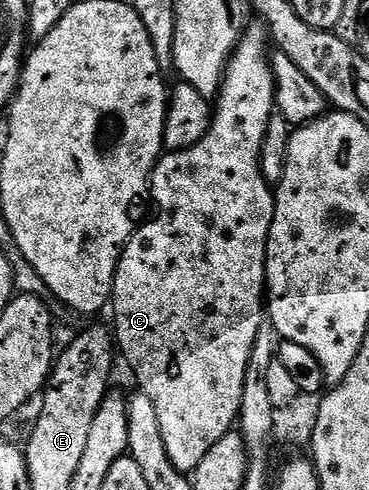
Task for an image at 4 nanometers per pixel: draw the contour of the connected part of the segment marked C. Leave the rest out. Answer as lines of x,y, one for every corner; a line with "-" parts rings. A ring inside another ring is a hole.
255,22
255,25
253,25
253,26
252,26
252,28
251,28
251,25
250,25
250,27
248,27
248,28
247,28
247,29
246,29
246,31
244,31
244,33
243,33
243,38
242,38
242,40
240,40
240,42
239,42
239,44
238,44
238,46
237,46
237,47
236,47
236,48
235,48
235,53
233,53
233,54
232,54
232,56
231,56
231,60
230,60
230,61
229,61
229,62
228,62
228,63
227,63
227,70
226,70
226,72
224,72
224,73
223,73
223,84
222,84
222,85
221,85
221,86
220,86
220,88
219,88
219,95
218,95
218,97
217,97
217,99
216,99
216,100
215,100
215,101
214,101
214,104
213,104
213,115
212,115
212,118
211,118
211,125
210,125
210,126
209,126
209,130
208,130
208,131
207,131
207,133
206,133
206,134
205,134
205,138
201,138
201,142
197,142
197,146
189,146
189,147
188,147
188,148
186,148
186,149
185,149
185,150
181,150
181,151
180,151
180,152
167,152
167,153
166,153
166,154
164,154
164,155
162,155
162,156
160,156
160,157
159,157
159,162
158,162
158,164
156,164
156,166
155,166
155,169
154,169
154,170
153,170
153,171
151,171
151,190
150,190
150,193
149,193
149,196
150,196
150,199
151,199
151,200
152,200
152,201
153,201
153,204
156,204
156,206
157,206
157,207
159,207
159,217
157,217
157,218
156,218
156,220
155,220
155,224
147,224
147,223
148,223
148,222
143,222
143,223
140,223
140,225
139,225
139,227
138,227
138,228
136,228
136,230
135,230
135,232
134,232
134,234
133,234
133,235
132,235
132,236
131,236
131,240
130,240
130,241
129,241
129,243
128,243
128,244
127,244
127,245
126,245
126,246
125,246
125,250
124,250
124,251
123,251
123,253
122,253
122,254
121,254
121,258
120,258
120,259
119,259
119,269
117,269
117,270
116,270
116,272
115,272
115,285
114,285
114,286
113,286
113,290
112,290
112,291
111,291
111,302
110,302
110,307
111,307
111,308
112,308
112,309
114,309
114,308
115,308
115,324
114,324
114,323
113,323
113,336
114,336
114,339
115,339
115,340
116,340
116,341
117,341
117,348
118,348
118,351
119,351
119,352
120,352
120,353
121,353
121,356
122,356
122,352
121,352
121,351
123,351
123,356
124,356
124,358
125,358
125,359
127,359
127,364
128,364
128,366
129,366
129,367
131,367
131,368
132,368
132,370
133,370
133,371
135,371
135,380
136,380
136,382
137,382
137,383
139,383
139,385
137,385
137,388
138,388
138,391
140,391
140,392
143,392
143,393
144,393
144,394
146,394
146,395
147,395
147,396
148,396
148,397
149,397
149,399
150,399
150,400
151,400
151,401
152,401
152,402
153,402
153,407
155,407
155,408
156,408
156,410
157,410
157,422
161,422
161,438
165,438
165,450
169,450
169,460
170,460
170,461
171,461
171,462
173,462
173,466
177,466
177,470
178,470
178,471
179,471
179,472
182,472
182,473
184,473
184,474
191,474
191,473
194,473
194,470
195,470
195,468
196,468
196,467
197,467
197,465
198,465
198,464
199,464
199,463
200,463
200,462
201,462
201,458
205,458
205,454
209,454
209,450
213,450
213,446
217,446
217,442
221,442
221,438
225,438
225,434
226,434
226,433
227,433
227,432
230,432
230,431
232,431
232,429
234,429
234,428
235,428
235,427
236,427
236,424
237,424
237,421
238,421
238,418
239,418
239,411
240,411
240,410
241,410
241,394
242,394
242,393
243,393
243,391
244,391
244,390
245,390
245,370
249,370
249,354
250,354
250,353
251,353
251,351
252,351
252,350
253,350
253,342
254,342
254,341
255,341
255,339
256,339
256,338
257,338
257,334
258,334
258,333
259,333
259,327
260,327
260,326
261,326
261,325
262,325
262,324
264,324
264,322
265,322
265,285
266,285
266,282
267,282
267,239
268,239
268,238
269,238
269,230
270,230
270,229
271,229
271,223
272,223
272,222
273,222
273,214
274,214
274,213
275,213
275,194
274,194
274,191
273,191
273,188
272,188
272,185
270,185
270,184
268,184
268,182
267,182
267,179
265,179
265,177
263,177
263,175
262,175
262,174
261,174
261,162
260,162
260,161
259,161
259,159
260,159
260,158
261,158
261,146
262,146
262,145
263,145
263,143
264,143
264,142
265,142
265,134
266,134
266,133
267,133
267,127
268,127
268,126
269,126
269,122
270,122
270,121
271,121
271,117
272,117
272,116
274,116
274,115
276,115
276,112
277,112
277,109
276,109
276,107
275,107
275,79
274,79
274,78
273,78
273,70
272,70
272,69
271,69
271,56
270,56
270,55
269,55
269,51
268,51
268,52
267,52
267,44
268,44
268,48
269,48
269,33
268,33
268,31
267,31
267,29
266,29
266,27
264,27
264,25
263,25
263,24
262,24
262,23
259,23
259,22

